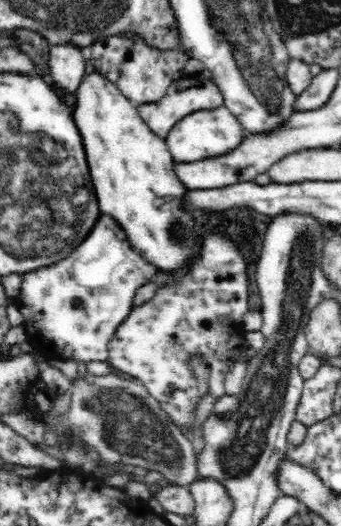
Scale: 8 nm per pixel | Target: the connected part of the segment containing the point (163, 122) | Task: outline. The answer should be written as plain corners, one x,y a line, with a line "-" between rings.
199,78
174,82
169,87
167,94
159,102
136,104
138,106
138,115
141,116
144,123
150,128
150,131
162,139
165,139
175,124
188,114
193,114
200,110
213,110
223,105
224,98
217,84
212,82
212,80
201,81

